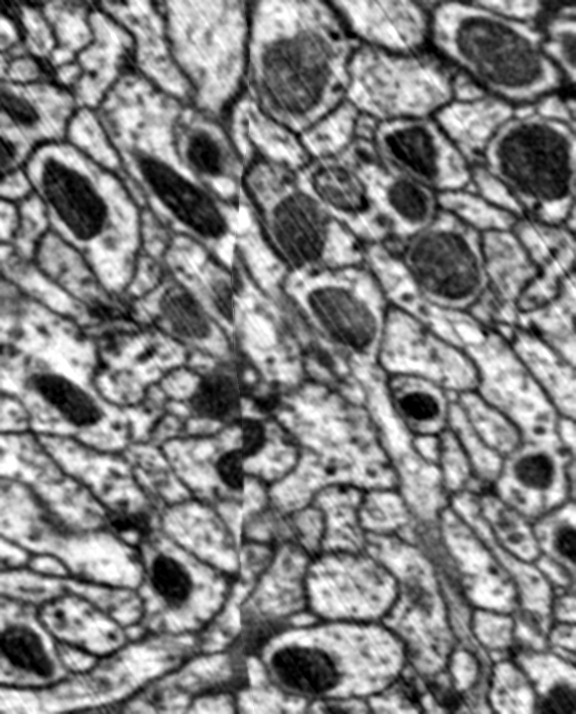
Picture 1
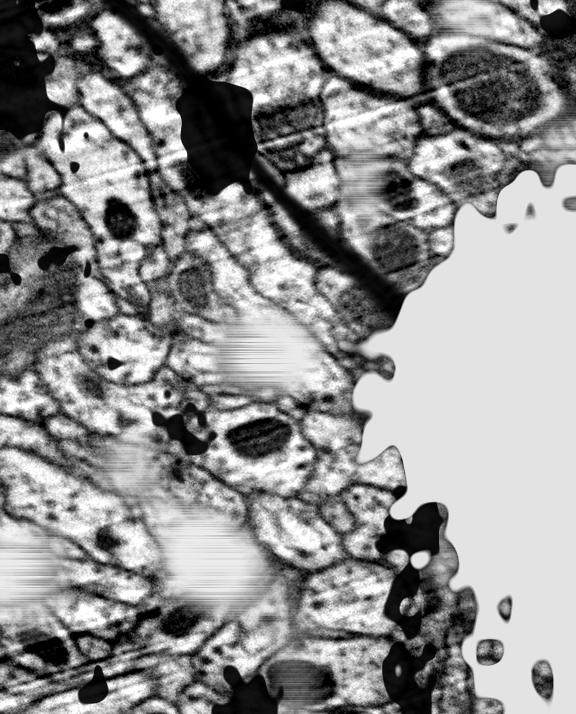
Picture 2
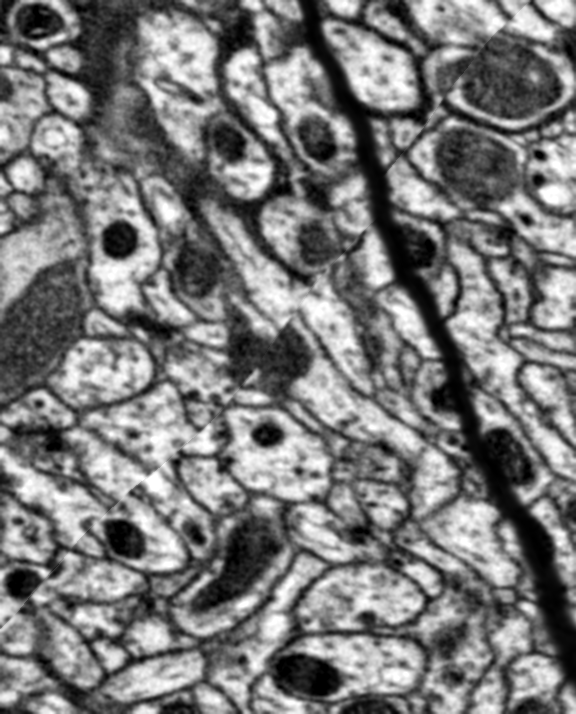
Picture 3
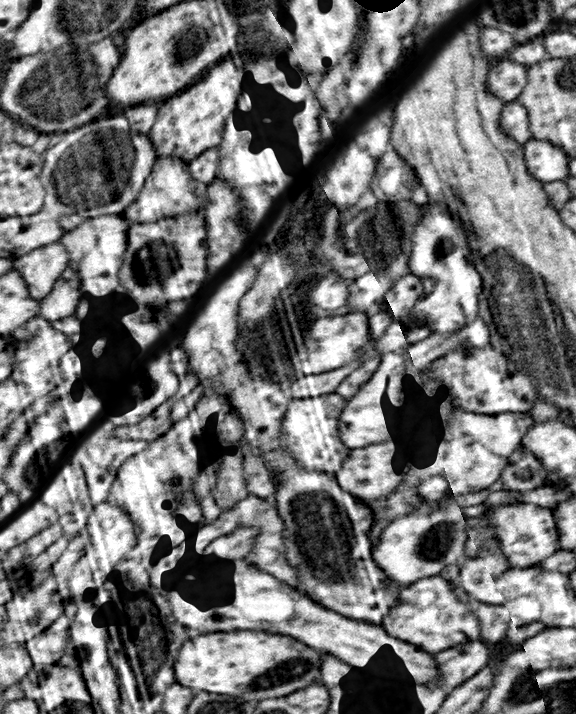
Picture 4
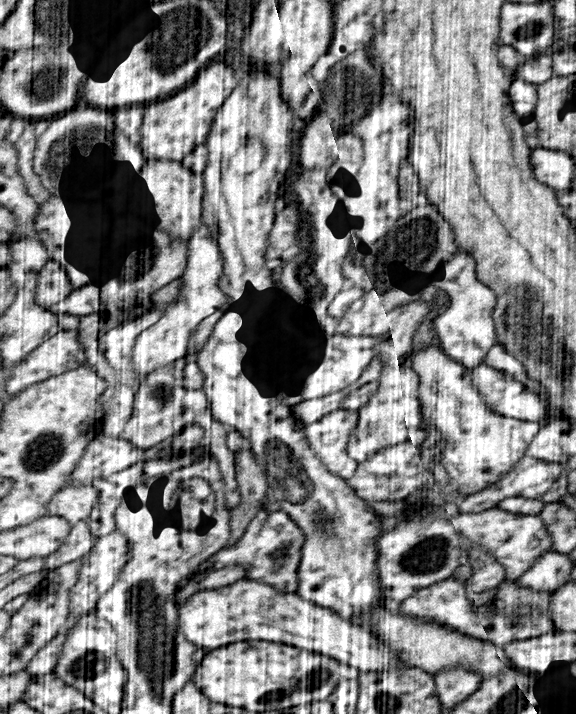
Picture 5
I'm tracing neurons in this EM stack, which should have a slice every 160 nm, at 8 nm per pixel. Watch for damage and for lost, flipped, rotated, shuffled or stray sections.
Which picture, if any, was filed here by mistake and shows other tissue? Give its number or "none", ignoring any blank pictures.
none

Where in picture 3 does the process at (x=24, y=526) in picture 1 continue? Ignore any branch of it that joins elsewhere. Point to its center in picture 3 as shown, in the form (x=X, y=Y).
(x=135, y=535)

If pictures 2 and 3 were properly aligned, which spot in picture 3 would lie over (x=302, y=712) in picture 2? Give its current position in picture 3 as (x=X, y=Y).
(x=320, y=701)

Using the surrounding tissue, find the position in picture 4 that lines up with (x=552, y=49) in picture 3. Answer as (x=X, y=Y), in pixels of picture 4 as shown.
(x=24, y=51)

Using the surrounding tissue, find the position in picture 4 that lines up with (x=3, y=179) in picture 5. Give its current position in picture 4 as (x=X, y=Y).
(x=15, y=192)

